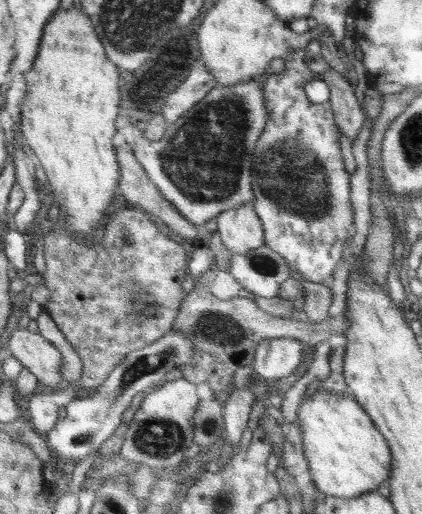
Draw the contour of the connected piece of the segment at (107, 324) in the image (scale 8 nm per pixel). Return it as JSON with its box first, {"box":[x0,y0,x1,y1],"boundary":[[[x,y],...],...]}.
{"box":[42,207,189,390],"boundary":[[[121,207],[114,211],[101,243],[78,237],[63,222],[49,228],[44,243],[46,271],[42,274],[50,297],[43,311],[51,316],[57,328],[72,345],[82,361],[81,387],[96,390],[105,378],[127,357],[128,353],[156,342],[172,330],[183,298],[182,288],[189,255],[178,242],[169,242],[163,226],[137,207]]]}

